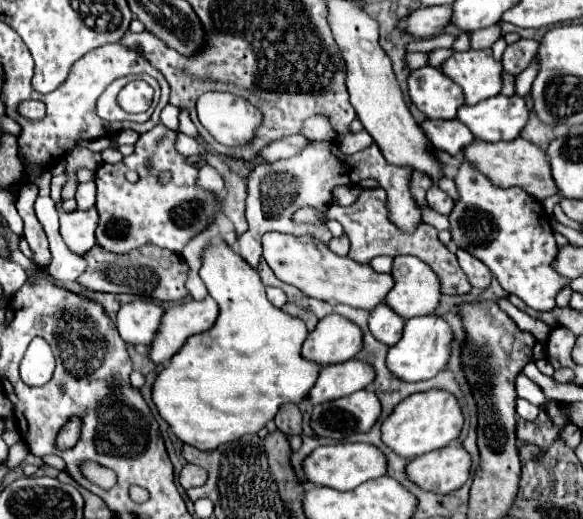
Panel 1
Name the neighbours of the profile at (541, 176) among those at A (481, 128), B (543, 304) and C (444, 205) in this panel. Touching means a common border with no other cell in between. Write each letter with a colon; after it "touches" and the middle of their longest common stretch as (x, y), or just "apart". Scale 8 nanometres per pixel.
A: touches (497, 141)
B: touches (502, 186)
C: apart

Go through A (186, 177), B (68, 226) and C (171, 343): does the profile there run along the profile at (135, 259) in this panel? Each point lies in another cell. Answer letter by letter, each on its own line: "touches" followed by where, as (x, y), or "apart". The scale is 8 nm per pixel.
A: touches (137, 247)
B: touches (89, 249)
C: touches (179, 302)

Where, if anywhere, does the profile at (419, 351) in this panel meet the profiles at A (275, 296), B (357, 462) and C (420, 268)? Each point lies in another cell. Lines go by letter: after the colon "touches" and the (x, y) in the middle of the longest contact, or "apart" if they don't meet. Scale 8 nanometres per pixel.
A: apart
B: apart
C: touches (419, 315)

